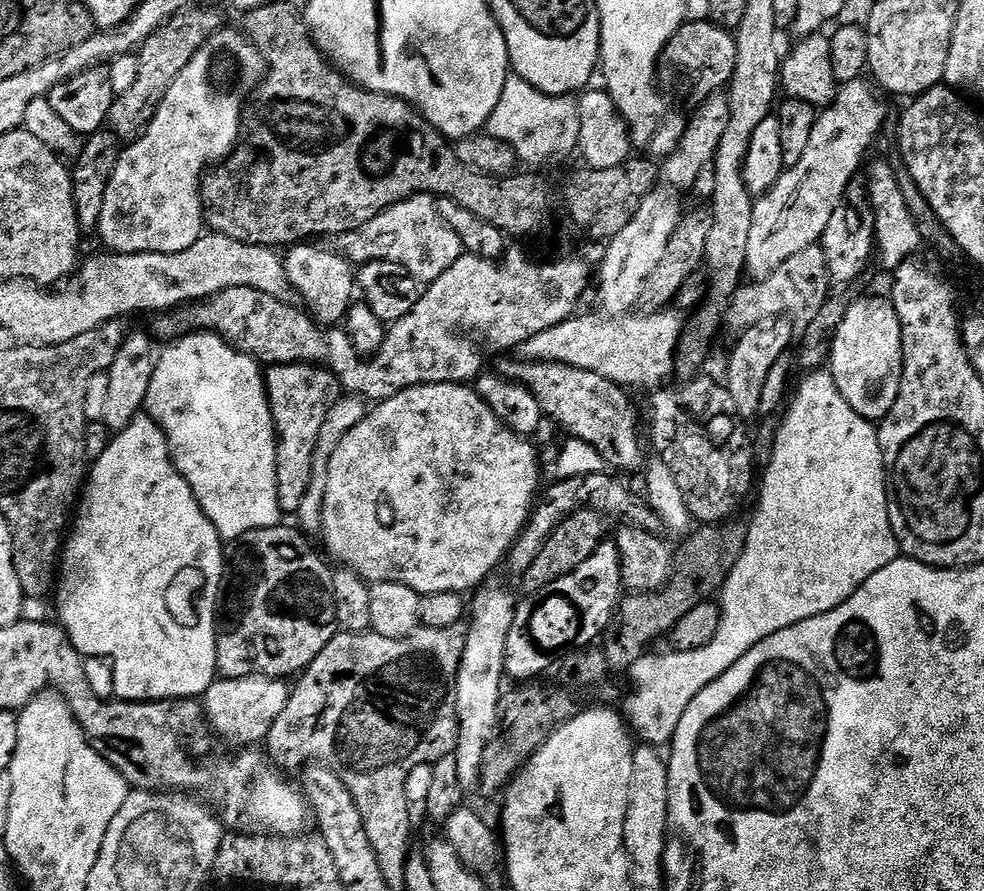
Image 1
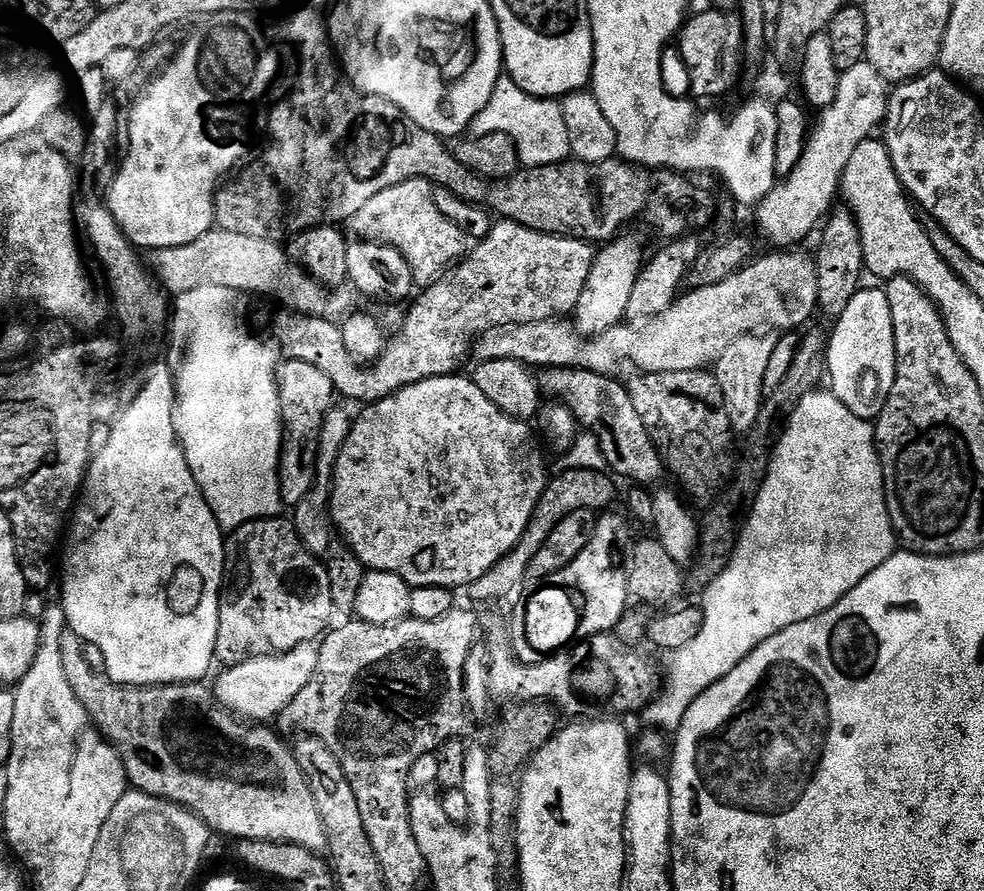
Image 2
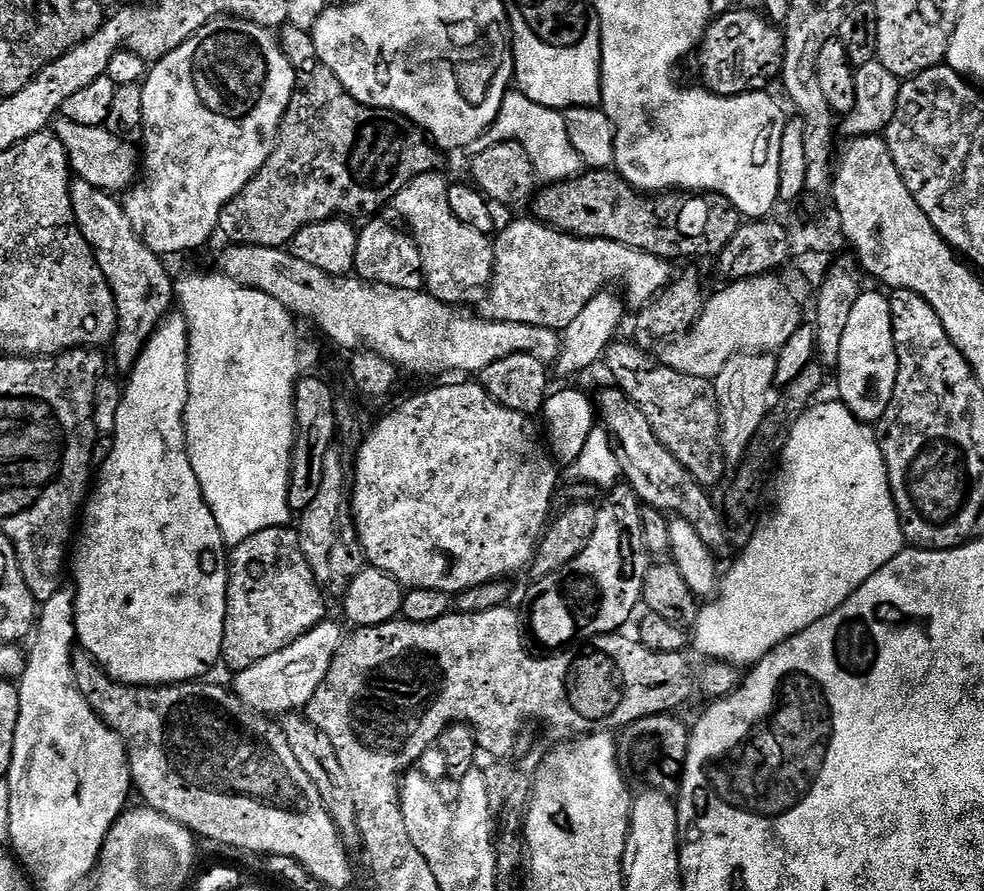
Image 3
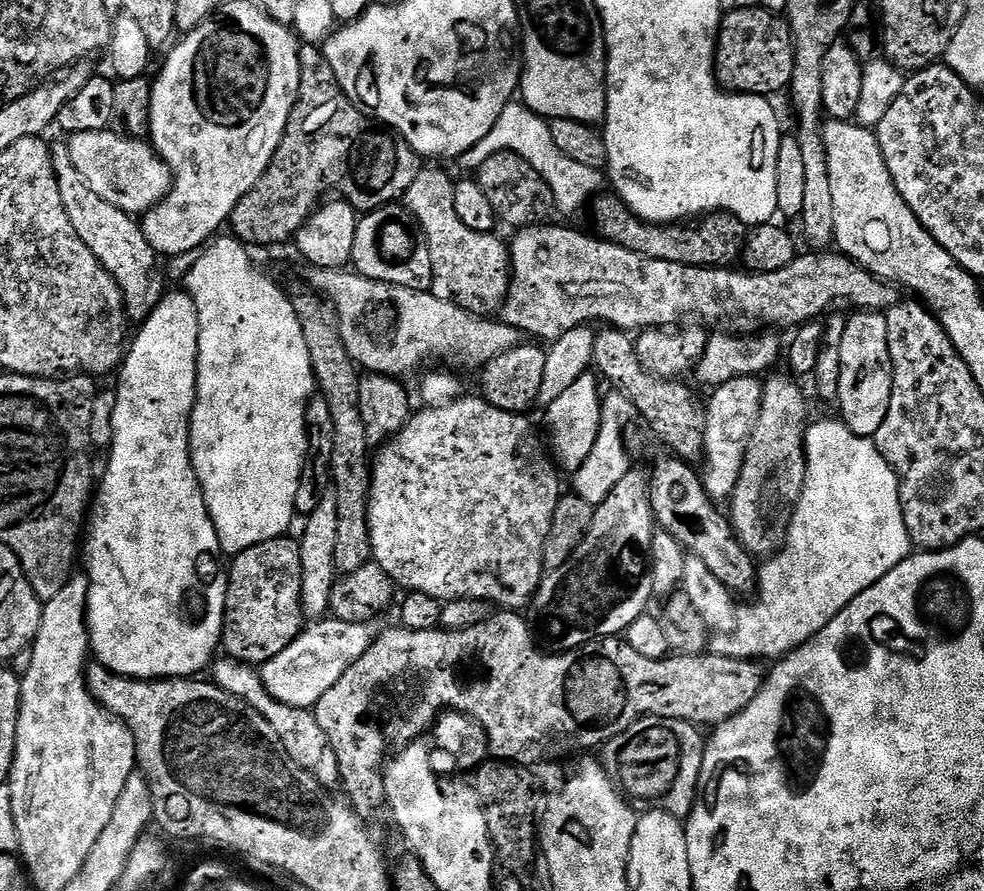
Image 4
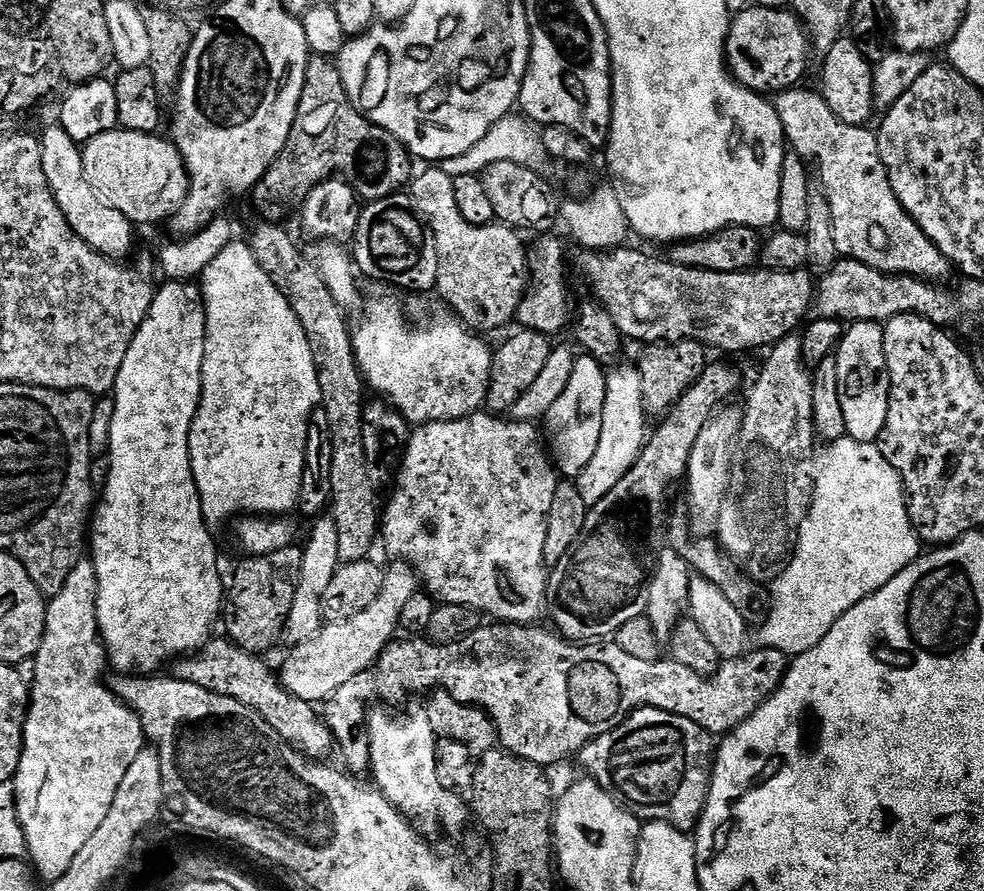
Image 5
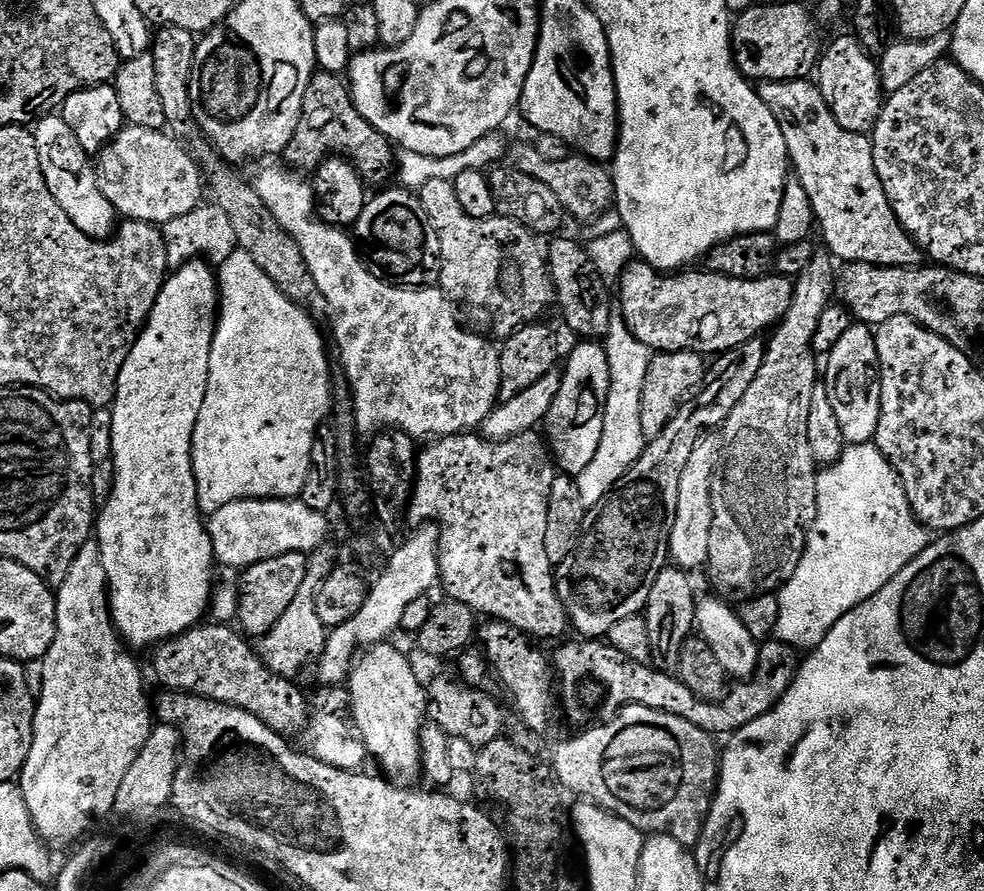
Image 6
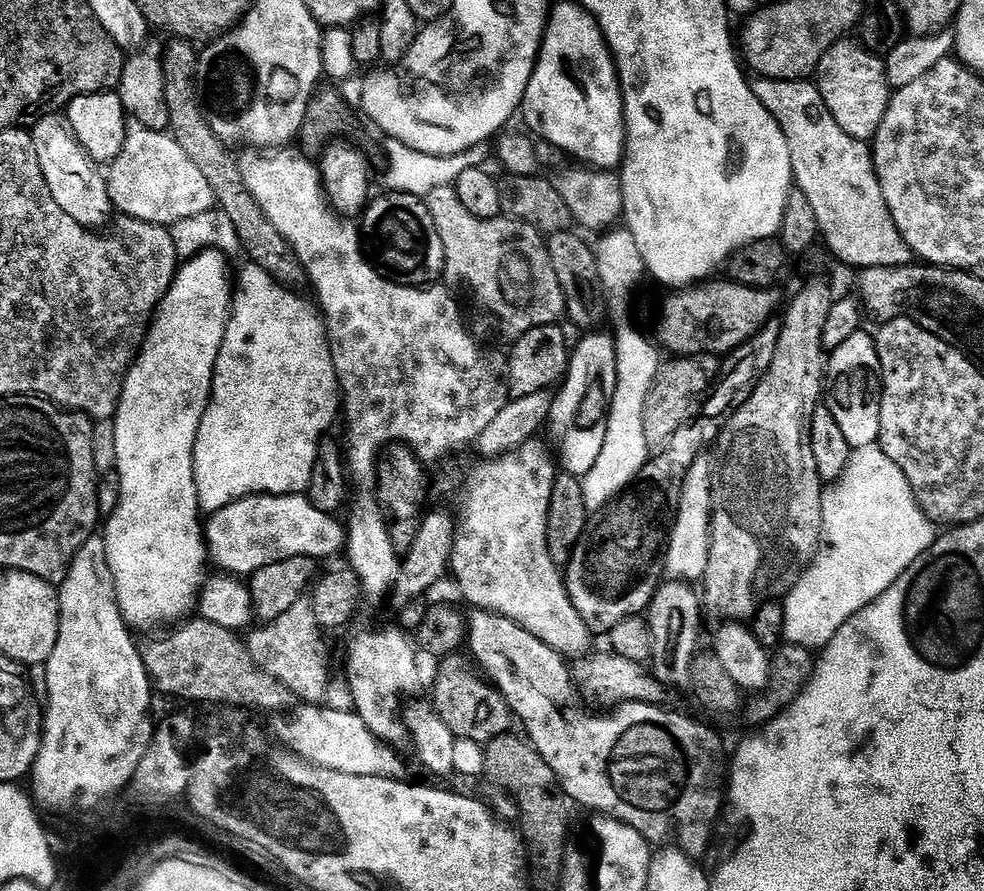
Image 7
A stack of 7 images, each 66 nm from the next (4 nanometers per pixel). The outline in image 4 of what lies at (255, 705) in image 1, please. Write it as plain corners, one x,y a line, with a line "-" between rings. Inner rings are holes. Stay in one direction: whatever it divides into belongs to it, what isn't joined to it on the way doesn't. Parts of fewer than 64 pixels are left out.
320,618
316,624
305,627
282,654
278,654
270,662
266,662
259,669
260,677
264,679
266,690
278,702
288,706
298,706
309,710
315,709
316,703
346,674
366,650
370,650
374,639
371,623
342,622
335,618

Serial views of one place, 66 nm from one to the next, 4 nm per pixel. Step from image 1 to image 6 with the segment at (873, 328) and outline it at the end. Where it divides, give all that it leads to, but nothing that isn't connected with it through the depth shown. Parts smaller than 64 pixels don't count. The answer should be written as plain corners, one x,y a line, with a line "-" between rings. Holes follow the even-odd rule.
859,322
853,323
846,334
834,346
832,360
832,384
830,395
834,402
834,414
842,426
842,434
849,445
867,444
875,437
882,410
882,382
880,381
880,359
873,329

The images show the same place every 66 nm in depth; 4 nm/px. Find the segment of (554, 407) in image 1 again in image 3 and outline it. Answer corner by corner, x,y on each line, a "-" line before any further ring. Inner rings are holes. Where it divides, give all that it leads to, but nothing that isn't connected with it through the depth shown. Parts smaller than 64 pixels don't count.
609,386
600,396
600,404
598,400
598,420
612,437
616,457
620,460
621,477
627,487
634,490
641,505
656,508
669,517
685,520
713,554
720,554
728,544
728,534
720,518
721,509
712,505
712,500
708,497
711,495
704,486
693,479
678,462
678,458
674,458
674,454
662,446
662,442
658,442
654,430
650,430
650,422
646,422
646,414
638,410
636,403
629,400
627,394
619,388

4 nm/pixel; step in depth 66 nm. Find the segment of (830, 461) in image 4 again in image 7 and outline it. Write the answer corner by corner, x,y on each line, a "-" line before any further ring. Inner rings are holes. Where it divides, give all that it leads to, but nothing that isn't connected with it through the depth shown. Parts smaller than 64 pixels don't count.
876,444
855,449
846,470
831,488
824,492
824,527
820,530
820,547
812,558
799,583
782,603
786,614
783,639
803,648
823,650
866,606
870,606
910,567
926,550
932,548
938,535
937,525
920,509
910,482
890,458

